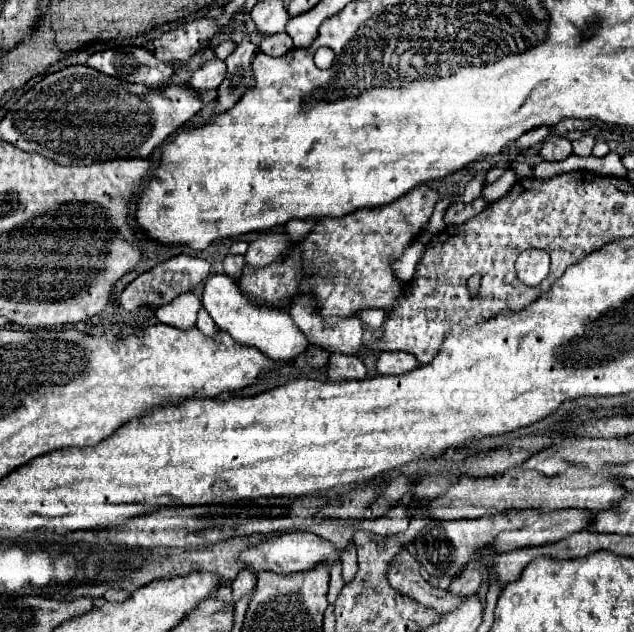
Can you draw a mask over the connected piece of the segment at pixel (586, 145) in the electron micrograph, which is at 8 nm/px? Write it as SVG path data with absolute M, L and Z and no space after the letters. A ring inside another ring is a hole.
M583 136L583 138L573 142L573 154L577 154L577 156L591 156L593 146L595 146L595 138L593 136Z

